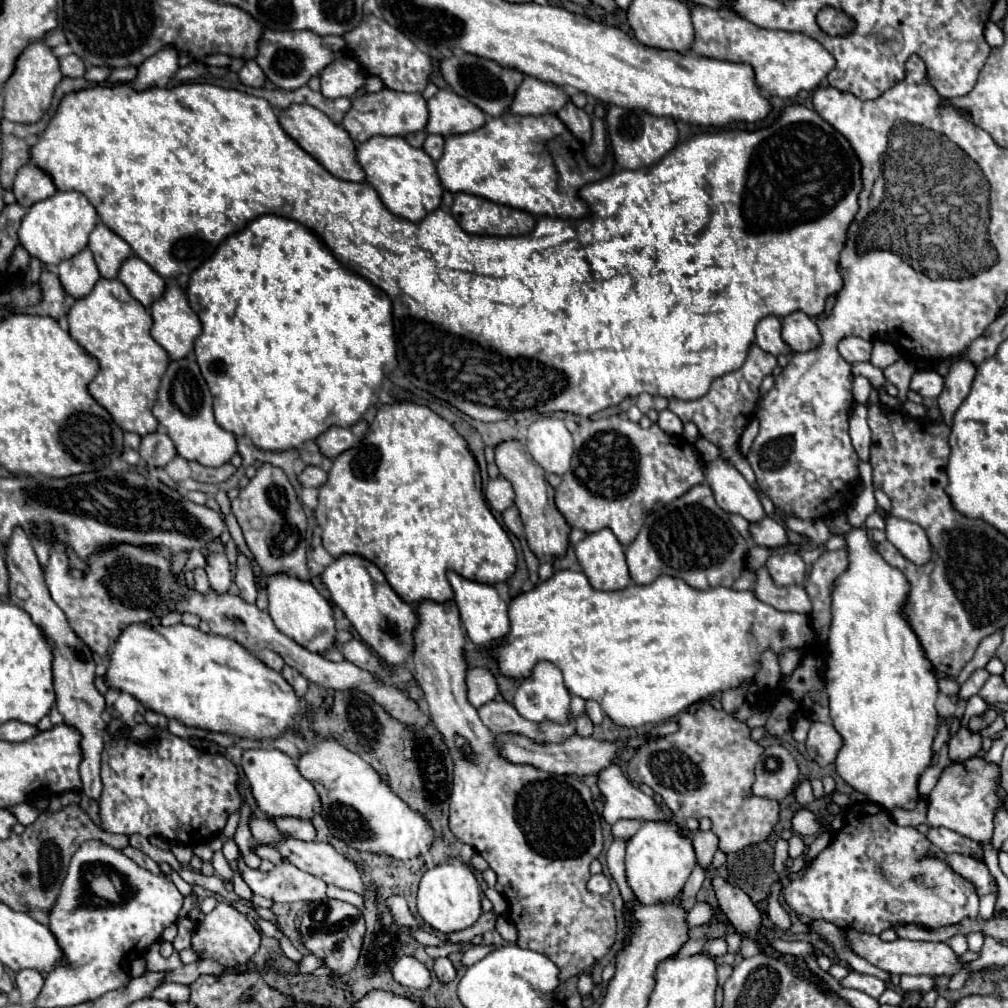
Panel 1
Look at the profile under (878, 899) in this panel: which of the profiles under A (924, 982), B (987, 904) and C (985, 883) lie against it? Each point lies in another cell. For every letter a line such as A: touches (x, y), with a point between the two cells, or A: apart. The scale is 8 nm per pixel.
A: apart
B: touches (979, 907)
C: touches (957, 872)

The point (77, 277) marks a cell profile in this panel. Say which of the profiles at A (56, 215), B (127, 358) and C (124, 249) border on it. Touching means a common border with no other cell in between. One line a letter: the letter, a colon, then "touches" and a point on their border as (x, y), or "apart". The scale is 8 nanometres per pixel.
A: touches (71, 257)
B: touches (90, 290)
C: touches (94, 261)

